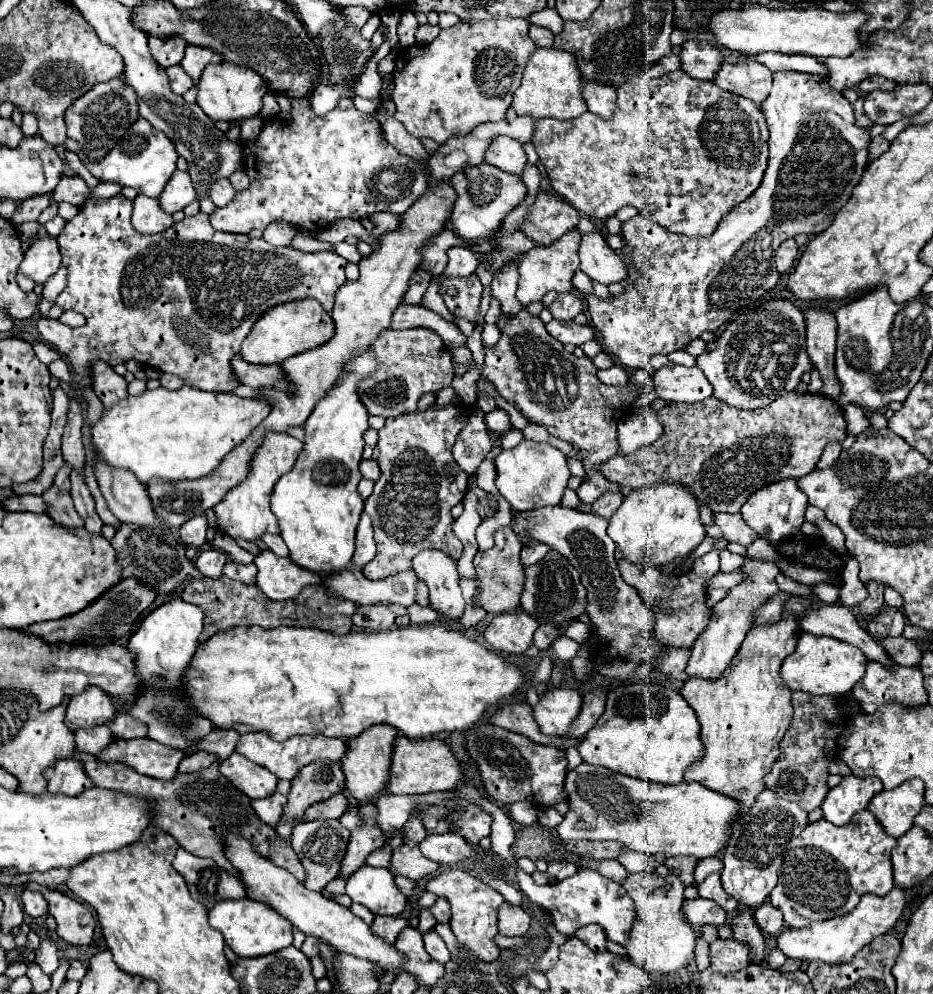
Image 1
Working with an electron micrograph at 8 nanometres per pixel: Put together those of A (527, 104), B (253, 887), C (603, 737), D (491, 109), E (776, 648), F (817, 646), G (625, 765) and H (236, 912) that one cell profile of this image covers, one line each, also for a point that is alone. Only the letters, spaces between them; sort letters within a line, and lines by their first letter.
A
B
C G
D
E
F
H

